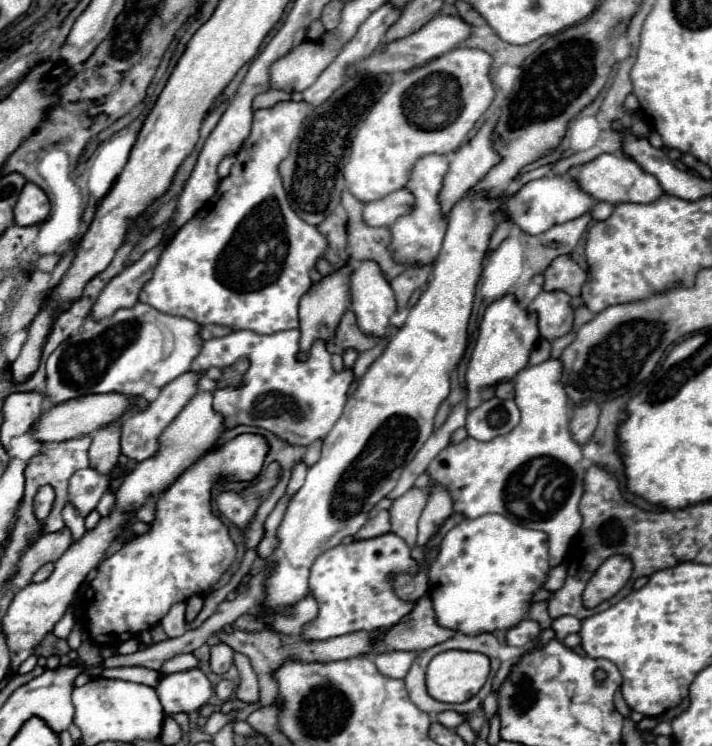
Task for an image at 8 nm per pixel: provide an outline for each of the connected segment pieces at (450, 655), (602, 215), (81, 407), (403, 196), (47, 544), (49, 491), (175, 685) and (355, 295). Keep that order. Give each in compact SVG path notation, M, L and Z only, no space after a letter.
M448 650L436 654L426 670L426 688L434 700L440 702L466 702L476 696L484 686L490 672L490 660L480 652L464 652L464 650Z
M594 202L594 206L592 206L592 218L596 218L596 220L606 220L610 214L612 214L612 208L614 208L614 204L610 204L610 202Z
M80 396L80 400L68 400L64 404L56 404L48 412L40 414L40 418L32 424L32 438L38 442L62 442L76 436L92 434L96 428L102 428L108 424L108 420L116 420L116 416L122 416L130 408L130 400L124 400L124 396Z
M396 190L388 194L386 198L378 198L364 204L362 220L368 226L390 226L400 212L408 212L408 204L412 204L412 196L408 196L408 190Z
M68 528L54 534L42 534L40 540L36 540L18 560L16 572L10 578L12 586L18 590L28 586L32 582L34 572L48 562L56 562L68 550L70 544L72 544L72 536L68 536Z
M46 484L46 486L40 486L38 488L38 492L34 496L34 516L36 516L36 520L40 524L44 524L44 520L48 518L50 510L54 506L54 498L56 498L56 494L54 494L54 488L52 486Z
M194 668L188 672L176 672L160 678L156 692L164 706L164 712L172 716L178 712L190 714L194 710L200 710L204 704L208 704L214 688L206 674Z
M362 260L352 270L352 274L350 274L350 308L356 314L358 326L362 328L362 332L376 334L380 338L388 336L390 316L396 312L396 300L394 300L394 292L390 288L390 282L386 280L378 262Z

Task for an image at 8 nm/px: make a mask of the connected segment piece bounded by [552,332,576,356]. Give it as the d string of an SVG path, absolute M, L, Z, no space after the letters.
M570 332L570 334L564 334L564 336L560 336L560 338L556 338L554 342L552 342L552 356L560 356L562 354L562 350L574 340L574 332Z

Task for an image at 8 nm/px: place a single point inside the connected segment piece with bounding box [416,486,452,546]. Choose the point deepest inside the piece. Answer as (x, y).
(439, 508)

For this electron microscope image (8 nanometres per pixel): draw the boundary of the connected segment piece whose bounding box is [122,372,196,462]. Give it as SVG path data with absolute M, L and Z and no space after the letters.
M186 372L182 376L178 376L176 380L172 380L170 384L166 384L160 390L160 396L150 404L148 410L138 410L132 416L128 416L124 420L124 432L122 432L122 454L132 458L132 460L148 460L152 456L156 456L158 452L158 436L164 432L164 428L178 416L178 412L188 404L188 400L196 394L196 376L192 376L192 372Z

